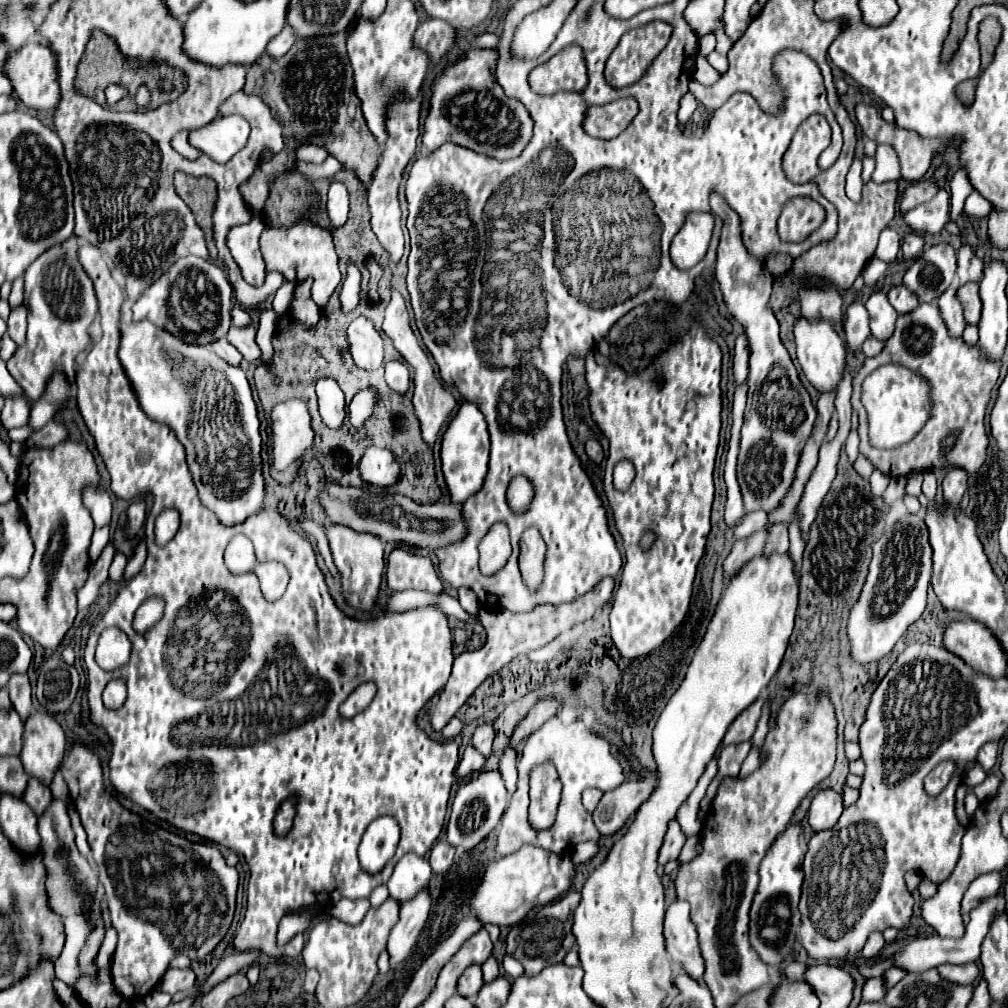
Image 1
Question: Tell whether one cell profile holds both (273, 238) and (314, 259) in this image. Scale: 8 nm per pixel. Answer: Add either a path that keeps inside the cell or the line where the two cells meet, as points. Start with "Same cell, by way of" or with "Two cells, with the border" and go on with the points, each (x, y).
Same cell, by way of (294, 252)

